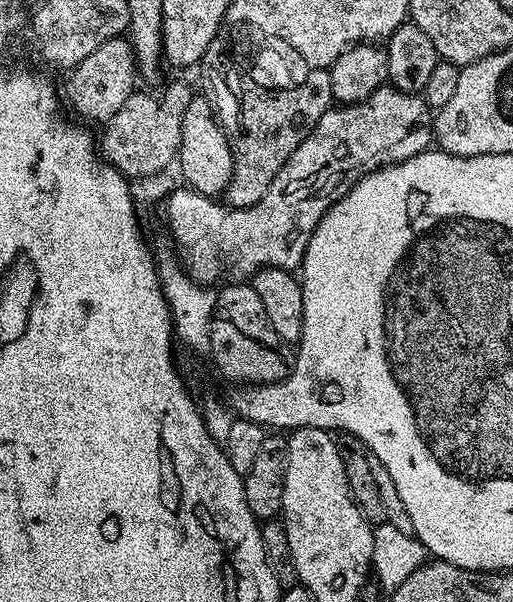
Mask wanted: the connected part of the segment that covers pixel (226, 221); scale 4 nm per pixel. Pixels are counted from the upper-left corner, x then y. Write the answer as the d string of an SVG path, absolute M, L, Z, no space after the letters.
M383 85L374 90L363 103L331 105L316 121L316 129L296 145L296 153L284 161L276 181L268 185L268 193L251 207L231 209L217 198L202 195L189 186L182 185L164 200L166 223L174 238L177 254L190 275L199 280L214 279L223 275L226 281L246 281L262 267L279 267L291 273L297 272L302 265L308 241L326 216L332 204L338 202L360 176L391 163L399 163L408 157L416 157L421 151L431 150L434 143L434 115L421 94L401 91L392 85Z

